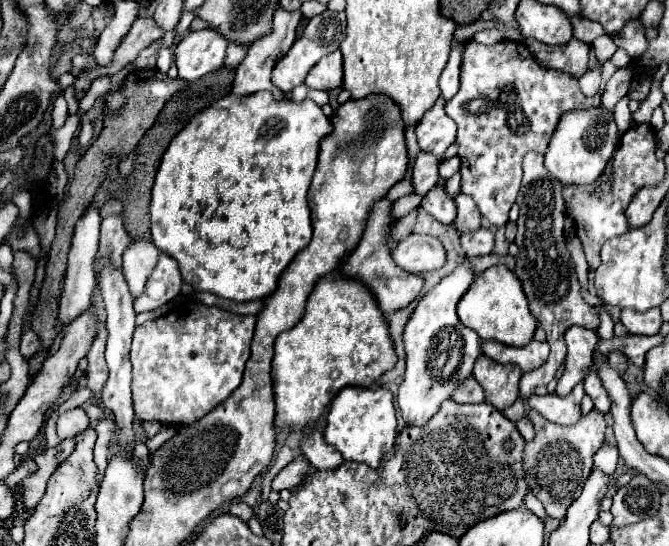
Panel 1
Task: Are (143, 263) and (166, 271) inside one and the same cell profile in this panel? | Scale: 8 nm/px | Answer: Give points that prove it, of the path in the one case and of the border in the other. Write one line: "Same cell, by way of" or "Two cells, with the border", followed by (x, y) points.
Two cells, with the border (135, 300), (139, 299), (139, 296), (143, 294), (145, 286), (147, 285), (147, 280), (155, 271), (160, 252)

